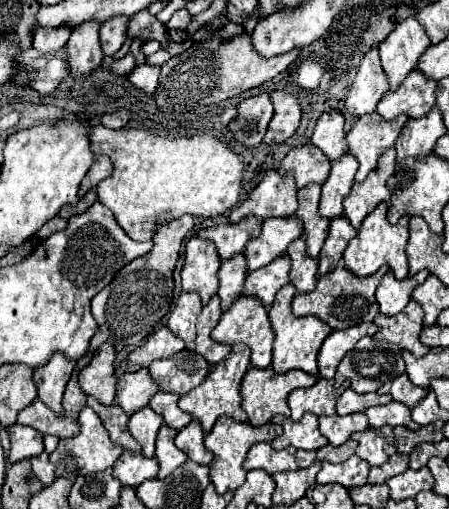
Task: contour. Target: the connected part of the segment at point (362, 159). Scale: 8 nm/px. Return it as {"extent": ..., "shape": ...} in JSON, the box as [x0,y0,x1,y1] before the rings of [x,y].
{"extent":[346,112,406,182],"shape":[[[378,112],[358,118],[352,130],[346,134],[348,154],[352,154],[360,168],[356,172],[356,182],[362,182],[370,170],[374,170],[378,158],[394,146],[400,130],[406,124],[406,116],[396,116],[394,120],[384,120]]]}

